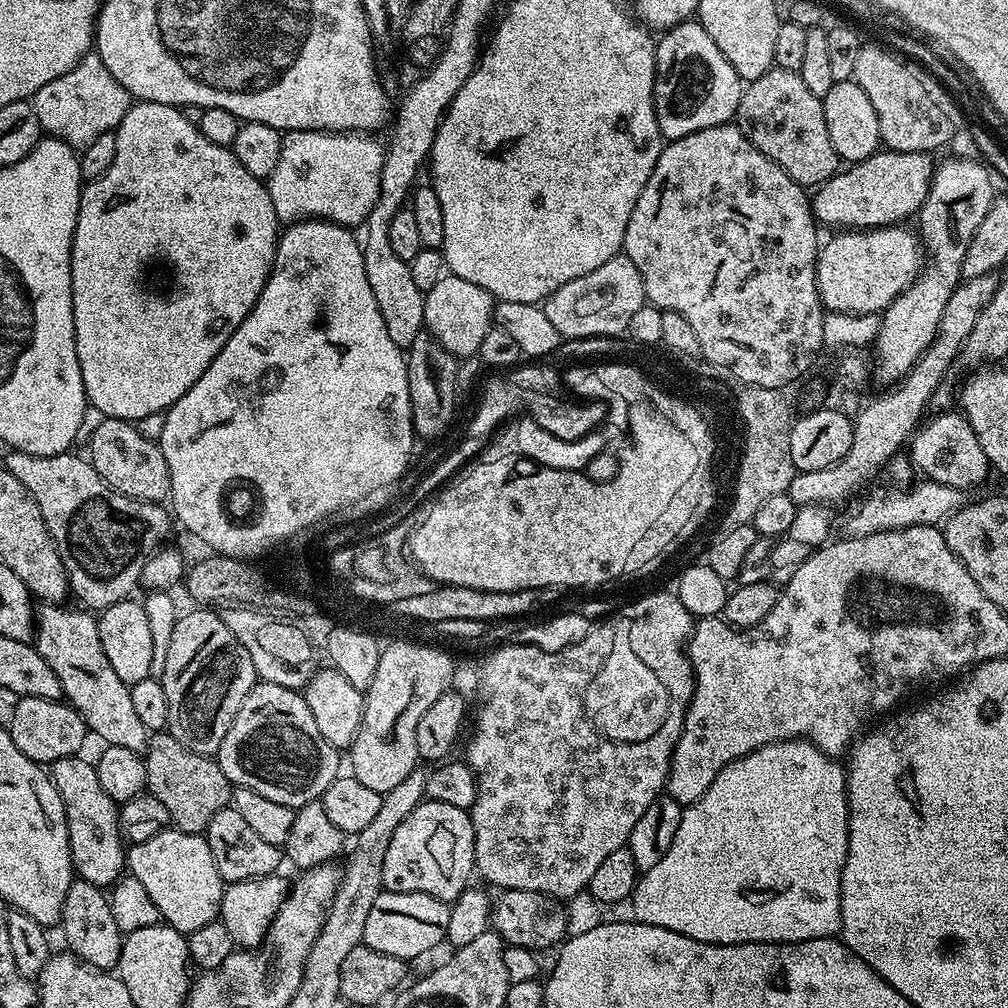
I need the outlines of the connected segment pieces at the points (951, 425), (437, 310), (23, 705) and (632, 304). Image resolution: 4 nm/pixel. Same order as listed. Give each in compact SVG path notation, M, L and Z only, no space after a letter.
M944 410L936 417L925 419L917 427L910 441L910 459L915 471L933 484L945 484L951 488L969 490L980 484L990 472L990 463L986 450L982 450L982 442L978 442L978 434L970 426L970 422L956 410Z
M447 275L442 278L442 282L437 282L434 285L434 290L424 293L424 327L430 333L431 339L434 339L440 343L442 347L448 352L451 352L453 356L457 358L465 358L467 356L477 355L482 346L482 342L486 338L488 329L493 327L494 324L494 298L486 290L482 290L482 286L474 286L474 282L466 282L466 278L458 278L454 275Z
M26 696L20 699L18 706L11 709L12 724L10 731L14 746L26 754L26 758L36 761L41 766L51 765L52 761L67 756L75 756L81 751L84 739L89 739L88 725L75 708L60 700L47 700L37 696Z
M618 254L610 258L610 262L602 262L598 270L590 270L590 274L582 274L563 284L557 292L551 292L542 307L562 338L569 336L583 342L593 338L623 337L630 326L630 318L645 304L644 283L638 266L634 266L628 256Z

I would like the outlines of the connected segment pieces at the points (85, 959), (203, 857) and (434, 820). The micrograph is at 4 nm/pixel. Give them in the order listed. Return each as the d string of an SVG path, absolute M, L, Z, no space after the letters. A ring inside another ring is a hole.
M79 878L73 879L70 890L66 890L66 902L62 902L62 914L60 915L60 924L62 929L64 928L64 940L68 943L67 951L77 960L101 970L112 970L119 965L122 943L122 934L118 930L118 922L114 922L114 913L110 911L108 898L109 893L97 884L91 884Z
M165 830L141 844L131 845L126 852L126 868L150 894L158 906L163 923L185 934L206 926L220 915L225 883L214 866L210 846L203 835L195 832Z
M425 799L406 817L390 838L382 870L384 887L389 892L421 892L445 902L457 900L474 876L476 831L465 809L446 802Z

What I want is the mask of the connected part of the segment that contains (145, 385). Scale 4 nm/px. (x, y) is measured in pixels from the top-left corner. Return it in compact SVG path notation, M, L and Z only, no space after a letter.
M149 100L133 103L114 131L118 142L114 163L106 174L102 174L102 178L87 181L80 193L78 218L72 239L74 334L87 403L97 408L105 418L137 422L155 412L165 413L174 402L178 402L178 398L182 398L182 394L186 394L186 390L190 390L190 386L194 386L194 382L206 374L210 362L214 362L222 346L226 346L230 334L242 326L272 273L272 263L276 260L278 221L274 202L270 202L267 183L261 177L250 174L250 170L238 162L231 148L206 142L198 125L188 121L177 105Z

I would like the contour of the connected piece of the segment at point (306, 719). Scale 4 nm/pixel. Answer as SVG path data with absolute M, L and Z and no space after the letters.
M257 682L250 694L242 702L230 730L226 730L226 738L222 738L222 746L214 754L220 765L222 774L234 786L258 790L266 798L274 802L282 802L291 808L301 808L306 802L319 800L324 791L341 775L341 753L326 738L322 738L322 730L318 730L318 722L314 722L314 714L310 714L310 706L304 701L297 689Z

